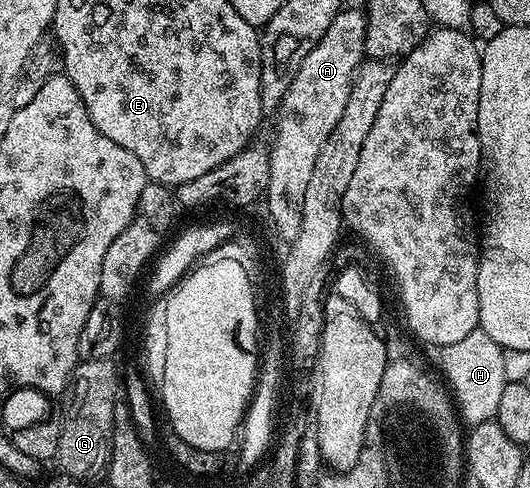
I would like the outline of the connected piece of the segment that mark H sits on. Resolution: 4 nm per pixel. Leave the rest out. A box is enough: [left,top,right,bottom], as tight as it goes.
[438,327,507,426]

